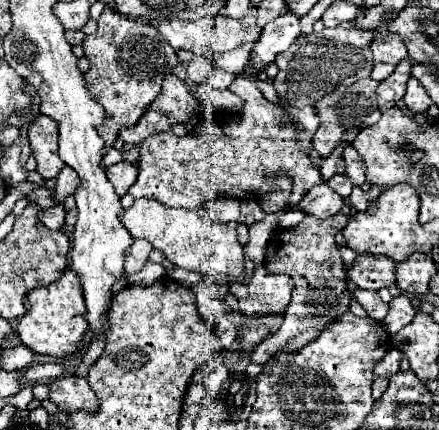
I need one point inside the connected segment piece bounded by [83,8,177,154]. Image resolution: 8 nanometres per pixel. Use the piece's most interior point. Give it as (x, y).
(129, 60)

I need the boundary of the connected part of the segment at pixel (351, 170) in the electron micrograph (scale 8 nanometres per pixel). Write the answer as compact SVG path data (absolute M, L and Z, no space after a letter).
M347 146L345 152L345 174L353 180L355 186L363 186L367 182L365 178L365 164L361 164L361 156L357 156L357 150L353 146Z

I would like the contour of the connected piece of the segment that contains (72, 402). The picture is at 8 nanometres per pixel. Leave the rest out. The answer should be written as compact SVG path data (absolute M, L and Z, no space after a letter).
M79 376L55 378L51 382L49 400L53 400L59 406L59 410L67 414L73 414L77 410L97 412L97 396L93 396L87 378L79 378Z

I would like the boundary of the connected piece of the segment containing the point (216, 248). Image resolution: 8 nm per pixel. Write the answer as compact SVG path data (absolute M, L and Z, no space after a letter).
M139 198L121 218L123 226L133 238L145 238L153 248L161 250L167 260L179 268L187 268L199 274L227 274L235 278L245 276L243 246L237 240L237 232L223 222L215 222L205 208L197 210L173 210L151 198Z

